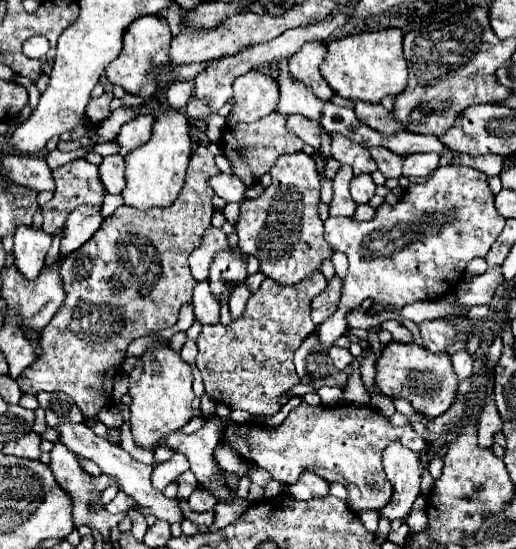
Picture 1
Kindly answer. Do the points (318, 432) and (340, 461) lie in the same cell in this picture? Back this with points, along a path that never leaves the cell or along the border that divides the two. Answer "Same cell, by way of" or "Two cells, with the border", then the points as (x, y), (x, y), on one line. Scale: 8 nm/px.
Same cell, by way of (323, 451)

